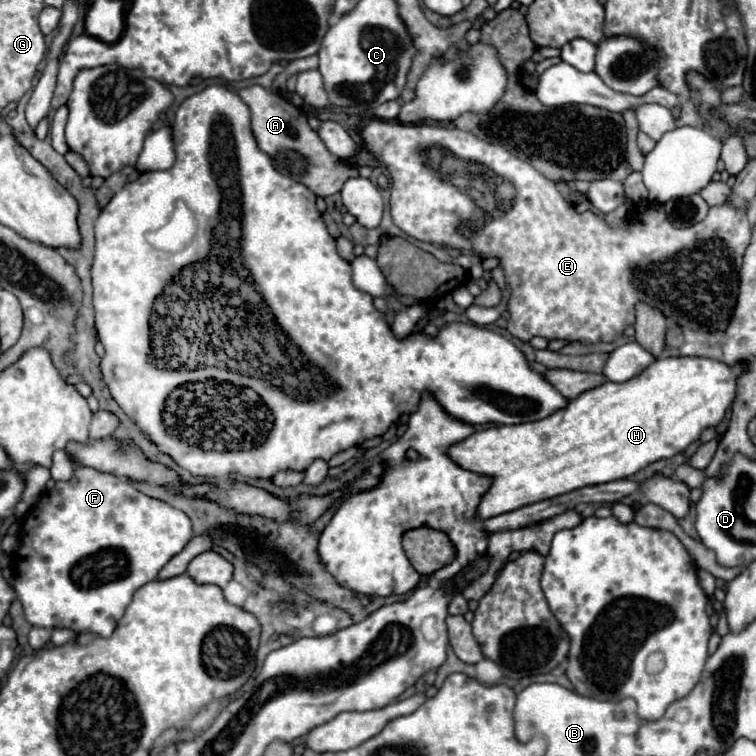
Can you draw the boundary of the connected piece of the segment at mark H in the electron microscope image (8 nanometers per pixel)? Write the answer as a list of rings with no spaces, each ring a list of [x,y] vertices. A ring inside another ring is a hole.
[[[670,356],[664,360],[658,358],[638,376],[622,384],[604,382],[602,386],[582,392],[578,398],[570,400],[566,408],[556,410],[548,418],[512,426],[492,426],[474,432],[464,442],[454,444],[450,448],[450,456],[464,470],[488,474],[494,478],[490,490],[484,494],[478,506],[478,518],[486,520],[534,502],[568,494],[576,488],[628,478],[660,458],[672,458],[684,452],[692,442],[700,438],[706,428],[716,428],[724,420],[724,414],[736,400],[738,378],[746,370],[746,362],[728,366],[726,362],[700,356]]]

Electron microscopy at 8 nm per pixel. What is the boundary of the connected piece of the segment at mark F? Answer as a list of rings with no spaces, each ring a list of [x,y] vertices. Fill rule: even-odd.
[[[78,466],[76,474],[68,480],[68,482],[56,482],[52,490],[48,490],[40,502],[30,510],[30,514],[24,518],[24,524],[20,528],[20,546],[16,552],[16,582],[14,582],[14,590],[18,594],[18,600],[24,606],[24,616],[32,626],[40,626],[40,628],[70,628],[76,634],[82,632],[94,632],[98,636],[112,636],[116,622],[122,618],[126,606],[132,602],[132,596],[138,588],[142,588],[144,584],[156,580],[158,572],[164,568],[164,564],[180,554],[184,550],[184,546],[192,540],[192,526],[190,526],[190,518],[182,512],[172,508],[166,502],[148,498],[144,494],[140,494],[134,486],[128,486],[126,478],[120,478],[116,474],[108,474],[108,472],[100,472],[88,466]]]

